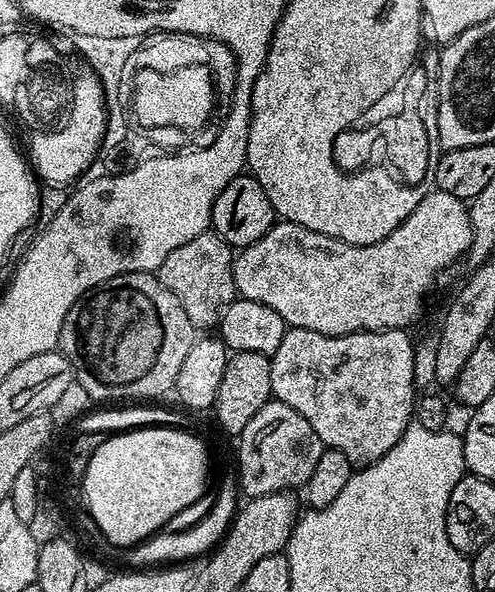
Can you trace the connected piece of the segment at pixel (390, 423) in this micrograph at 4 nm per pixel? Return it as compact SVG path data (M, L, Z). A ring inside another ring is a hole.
M308 328L287 329L280 348L270 355L270 393L312 424L312 432L320 436L325 449L344 452L351 467L371 466L404 436L415 417L414 342L408 335L406 330L361 330L344 336L328 336Z

